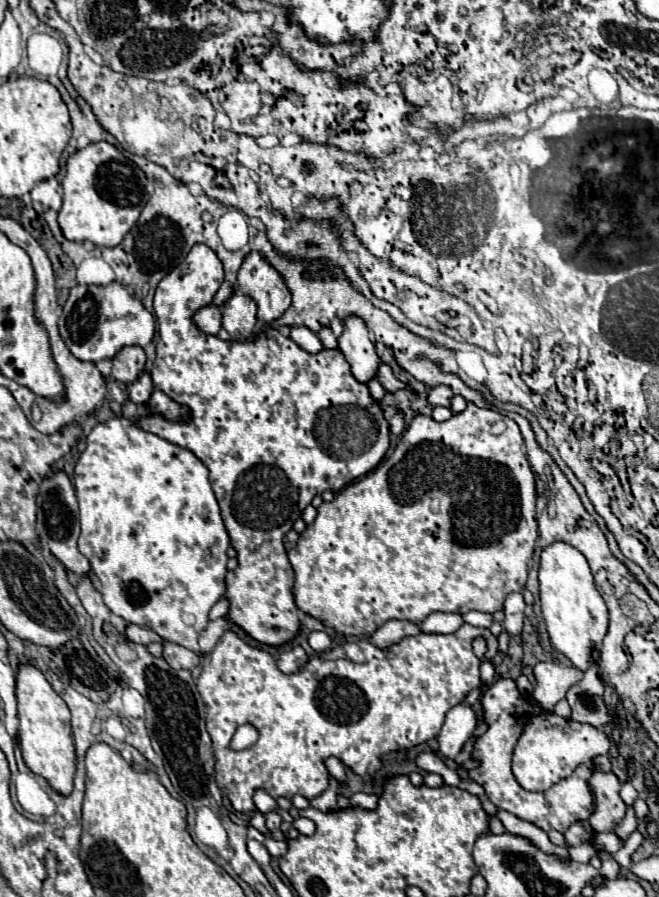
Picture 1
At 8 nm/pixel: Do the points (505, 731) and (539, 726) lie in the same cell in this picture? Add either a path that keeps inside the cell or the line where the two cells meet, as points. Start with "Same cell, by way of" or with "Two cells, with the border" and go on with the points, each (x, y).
Two cells, with the border (542, 709), (541, 713), (534, 715), (534, 718), (530, 719), (530, 722), (524, 727), (524, 731), (522, 731), (513, 750), (512, 773), (520, 784)

